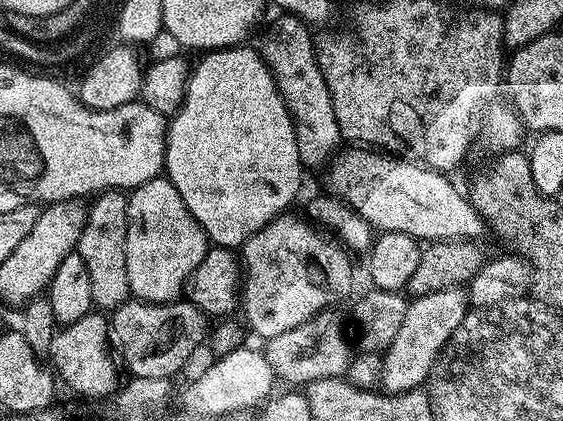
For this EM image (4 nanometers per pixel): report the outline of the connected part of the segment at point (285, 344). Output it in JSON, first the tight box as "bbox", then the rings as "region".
{"bbox":[264,310,352,385],"region":[[[337,310],[321,311],[316,317],[304,321],[304,325],[296,325],[296,329],[288,329],[288,333],[280,333],[280,337],[265,340],[264,354],[268,365],[274,370],[275,380],[286,382],[286,385],[305,385],[316,379],[336,379],[345,376],[346,367],[352,358],[352,347],[346,344],[346,335],[342,332],[342,319]]]}

